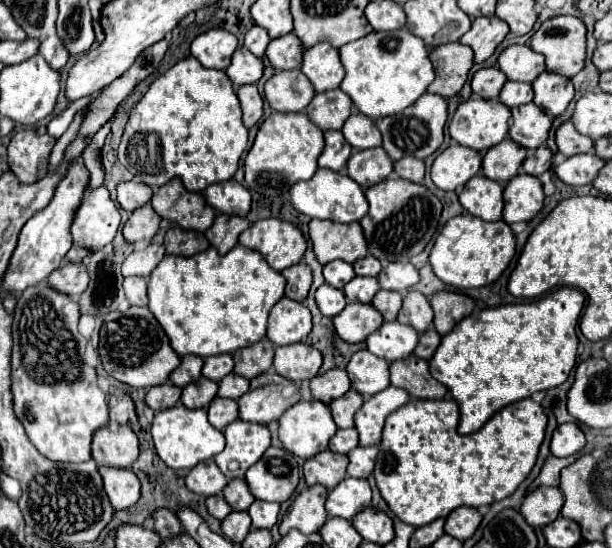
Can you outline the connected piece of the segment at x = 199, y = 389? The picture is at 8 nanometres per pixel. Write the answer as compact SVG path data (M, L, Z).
M199 377L197 381L189 383L189 385L183 389L181 403L183 403L187 409L199 409L199 407L205 409L205 407L209 407L209 403L217 397L217 391L219 391L219 383L217 383L217 381Z

